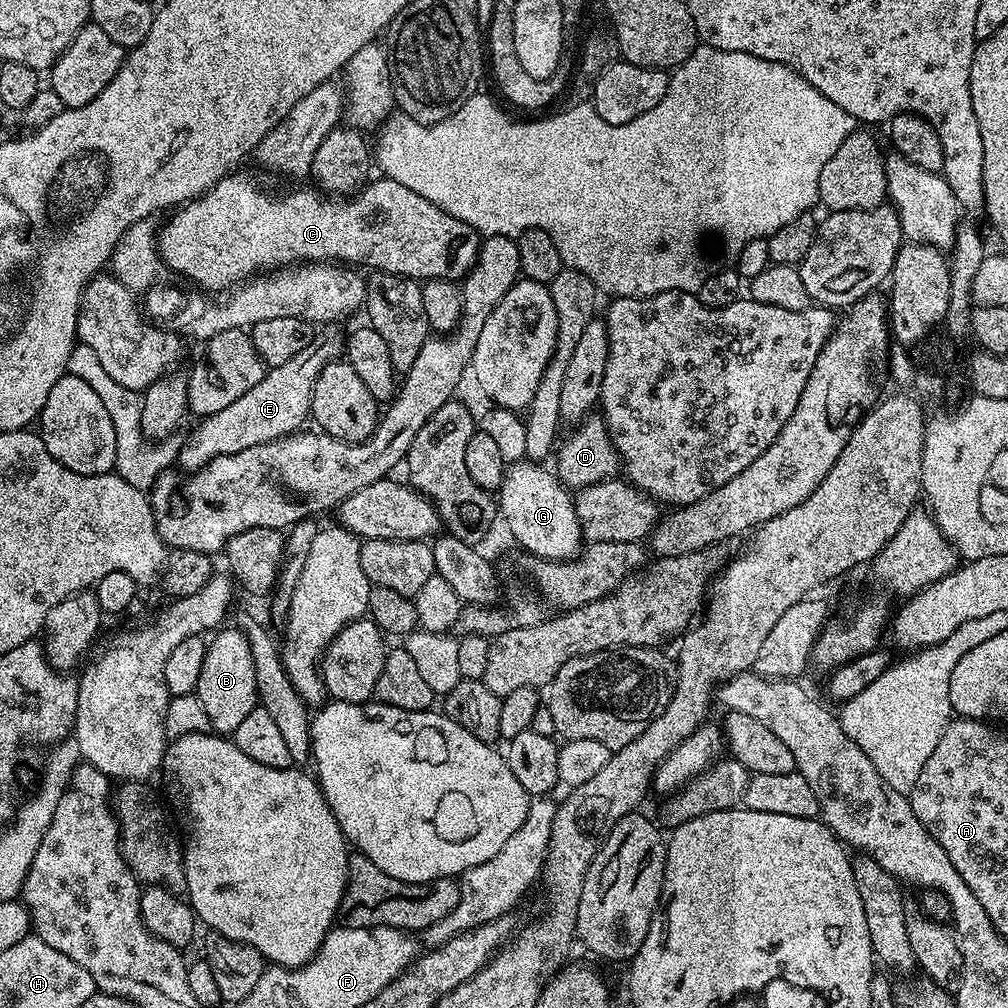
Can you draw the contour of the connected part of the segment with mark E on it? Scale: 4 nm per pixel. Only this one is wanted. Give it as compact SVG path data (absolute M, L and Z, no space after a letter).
M316 338L310 346L306 346L306 350L302 350L302 354L294 354L290 362L282 362L282 366L277 368L268 368L258 386L246 390L242 398L230 402L230 406L218 410L218 414L205 416L197 423L200 425L192 441L179 449L179 467L194 473L219 456L238 454L242 450L250 450L250 446L262 446L271 440L281 440L284 436L301 431L307 425L304 423L310 420L314 382L320 371L337 356L338 352L330 341Z

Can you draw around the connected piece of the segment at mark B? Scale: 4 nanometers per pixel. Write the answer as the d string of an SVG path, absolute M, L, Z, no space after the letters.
M221 627L211 637L213 640L207 641L206 658L202 658L202 674L198 674L198 686L194 693L202 702L202 710L206 710L212 732L216 734L230 734L238 730L246 714L258 707L250 642L238 627L228 627Z

